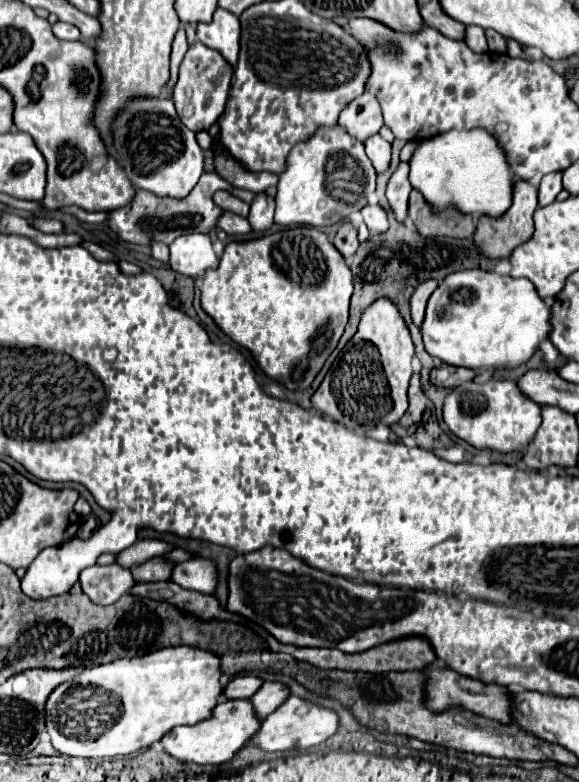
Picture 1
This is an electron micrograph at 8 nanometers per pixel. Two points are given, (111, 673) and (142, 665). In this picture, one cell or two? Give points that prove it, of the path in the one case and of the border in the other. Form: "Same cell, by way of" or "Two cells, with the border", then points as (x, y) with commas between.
Same cell, by way of (126, 671)

